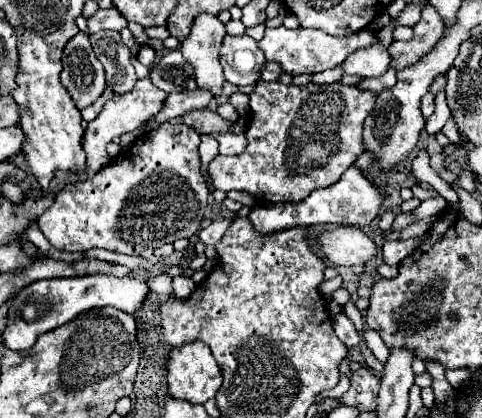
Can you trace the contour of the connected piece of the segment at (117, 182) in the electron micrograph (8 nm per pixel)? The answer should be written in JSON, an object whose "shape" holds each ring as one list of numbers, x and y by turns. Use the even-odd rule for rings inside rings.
{"shape":[[162,124,144,138,132,142,116,158,110,160,94,178,66,186,54,204,38,218,38,228,48,242,66,252,86,252,90,248,104,248,122,254,140,254,146,248,158,248,178,238,192,238,198,234,208,208,210,188,200,172,200,134,184,124]]}

